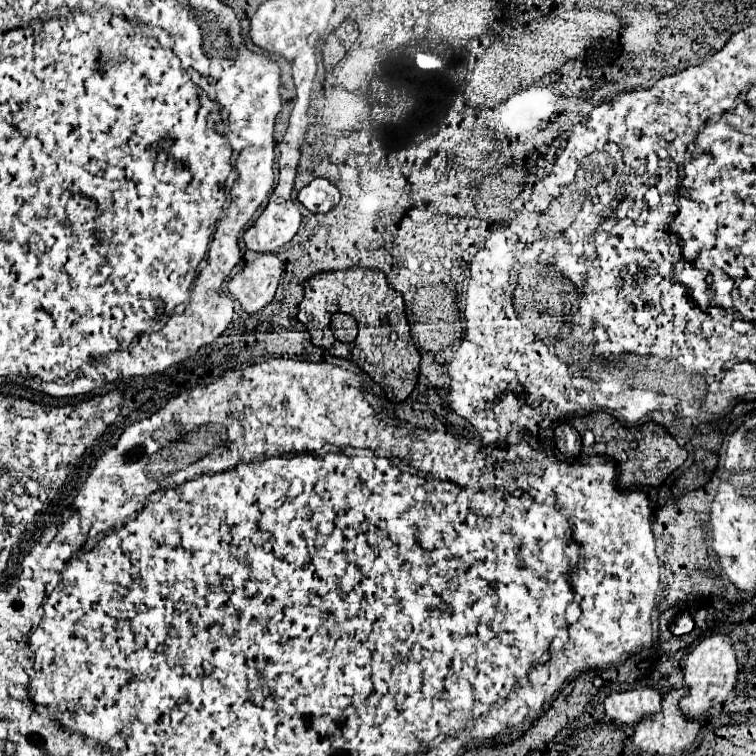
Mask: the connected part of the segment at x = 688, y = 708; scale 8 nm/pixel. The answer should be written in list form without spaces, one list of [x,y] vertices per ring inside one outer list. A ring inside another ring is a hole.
[[[710,635],[704,637],[688,655],[686,667],[684,667],[684,683],[688,687],[688,695],[680,701],[680,711],[688,721],[700,719],[712,705],[722,703],[728,693],[734,689],[738,673],[736,655],[732,649],[732,641],[726,635]]]

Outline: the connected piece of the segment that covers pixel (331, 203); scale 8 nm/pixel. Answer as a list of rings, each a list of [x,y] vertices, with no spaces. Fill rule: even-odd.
[[[318,177],[298,193],[298,201],[312,213],[328,213],[340,203],[340,191],[328,179]]]

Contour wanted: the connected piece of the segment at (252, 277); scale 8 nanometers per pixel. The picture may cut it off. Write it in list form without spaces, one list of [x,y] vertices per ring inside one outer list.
[[[264,253],[256,261],[248,263],[238,275],[228,281],[228,289],[234,299],[240,301],[242,309],[250,315],[272,303],[278,281],[280,281],[280,261],[274,253]]]

